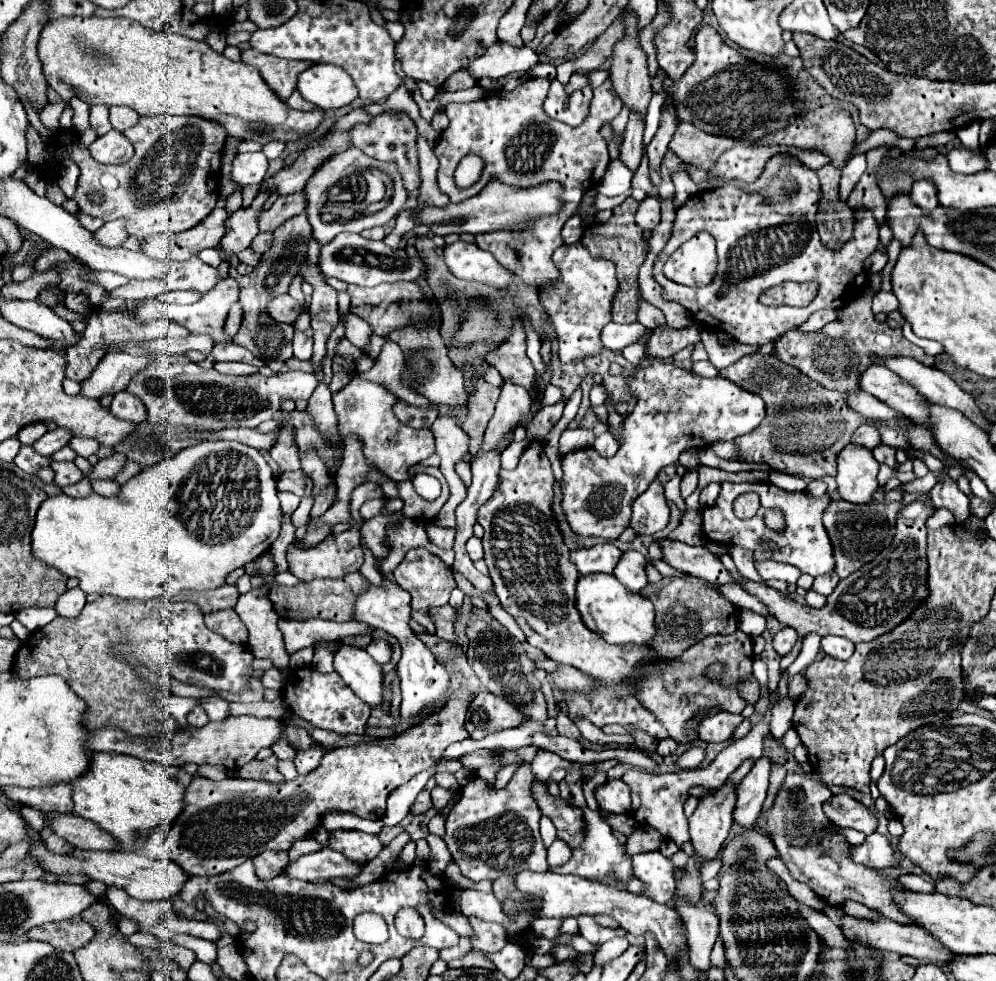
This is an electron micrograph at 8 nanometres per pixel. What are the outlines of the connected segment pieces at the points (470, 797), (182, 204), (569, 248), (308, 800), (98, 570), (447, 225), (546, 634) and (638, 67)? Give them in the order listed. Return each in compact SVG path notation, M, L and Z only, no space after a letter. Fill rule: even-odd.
M522 765L504 789L490 791L490 789L486 789L484 781L474 779L466 787L462 787L462 799L452 807L452 811L446 819L444 843L448 845L448 851L452 853L452 859L460 867L462 875L468 877L470 881L490 879L490 881L494 881L494 895L502 905L506 899L512 899L518 903L516 914L507 915L518 927L514 939L508 937L508 929L500 923L486 923L478 917L468 917L468 921L474 929L470 941L472 941L472 947L478 951L496 953L508 943L518 943L520 947L528 949L530 939L534 939L534 935L530 933L530 927L536 917L532 917L532 913L526 909L526 903L532 901L538 907L540 899L520 893L514 885L514 877L508 877L508 875L518 875L524 869L548 871L546 849L544 849L544 843L542 843L540 831L538 831L538 821L542 815L540 815L536 801L532 801L530 783L532 783L530 765ZM462 855L474 857L474 863L466 863L468 871L460 863ZM496 877L500 877L500 879L496 879ZM526 939L528 939L528 943L526 943Z
M156 115L140 117L124 135L134 145L134 157L124 165L102 165L80 143L80 137L74 131L62 129L44 149L42 171L56 177L54 171L64 159L72 159L80 167L76 193L72 197L80 211L104 221L126 219L126 231L132 237L182 233L198 225L214 209L218 199L216 191L220 183L222 147L226 141L224 129L200 117ZM92 191L104 193L102 205L90 203L88 195Z
M562 245L554 251L554 265L560 271L560 287L544 289L540 303L552 319L558 335L558 355L562 363L598 355L602 349L600 331L610 323L610 305L616 293L616 267L608 259L594 259L584 245Z
M460 687L450 693L450 699L444 707L424 717L420 723L412 725L410 729L398 735L372 741L372 743L334 747L322 757L320 765L314 771L310 771L308 775L298 775L294 781L268 783L268 781L244 781L238 777L210 781L206 777L194 777L184 797L186 809L178 817L178 821L172 827L160 827L160 829L154 829L152 833L144 833L142 837L138 837L138 851L144 851L144 855L152 859L168 857L176 861L190 875L220 875L238 867L240 863L248 859L254 859L258 853L266 849L288 851L294 841L312 835L328 811L354 813L362 819L382 819L386 809L386 799L396 787L404 785L416 773L438 763L440 755L446 751L448 745L468 737L464 719L476 695L478 693L466 687Z
M204 441L198 445L192 445L188 449L182 449L178 455L160 461L144 471L140 471L136 477L132 477L128 483L122 485L120 493L116 497L100 497L96 493L84 497L84 499L72 499L68 495L56 495L48 497L36 515L36 525L32 531L32 551L34 557L56 567L66 577L76 577L80 581L80 589L84 593L98 593L98 595L114 595L120 599L136 599L136 601L148 601L154 597L162 597L166 601L174 599L180 591L204 591L204 589L218 589L226 583L226 577L230 571L244 567L246 563L254 561L256 557L270 551L274 539L280 533L282 525L282 509L276 493L276 481L270 465L262 457L262 453L250 445L244 445L240 441Z
M490 181L488 187L484 187L482 193L476 197L470 197L462 203L448 203L444 207L424 207L420 211L414 211L412 219L418 225L428 225L434 235L450 235L450 233L490 233L496 229L510 229L512 225L532 221L540 215L556 213L560 209L560 193L562 185L560 183L544 183L540 187L532 189L512 189L510 185L504 185L500 181Z
M532 441L530 447L522 453L520 463L514 471L500 471L500 483L498 489L494 491L494 495L478 509L478 523L484 529L484 537L482 537L482 545L484 545L484 561L488 565L490 577L494 581L494 589L496 595L500 599L500 605L516 619L516 623L520 625L520 629L526 635L526 641L532 647L538 647L540 651L544 651L544 655L552 661L558 663L568 663L572 667L576 667L578 671L582 671L584 675L592 677L598 687L586 695L580 691L562 691L564 701L568 705L568 717L574 719L588 719L590 723L594 723L596 727L604 727L610 723L622 725L626 729L638 729L638 731L646 731L650 737L654 737L656 741L662 741L668 735L668 731L660 725L660 721L638 701L636 697L636 681L640 679L640 667L648 661L654 663L670 663L670 657L662 657L658 655L654 649L650 649L648 645L623 644L614 645L606 643L600 635L592 633L582 621L580 621L580 613L576 613L574 607L574 593L576 593L576 581L578 581L578 573L576 569L572 569L572 563L568 561L568 553L570 549L564 545L562 533L556 527L550 503L552 503L552 485L554 485L554 473L550 467L550 461L544 453L544 447L540 441Z
M622 9L626 21L626 39L622 39L612 53L612 69L610 79L614 91L622 99L622 103L634 111L646 115L648 103L652 99L652 87L646 67L646 53L638 45L638 29L636 15L630 15L628 9Z

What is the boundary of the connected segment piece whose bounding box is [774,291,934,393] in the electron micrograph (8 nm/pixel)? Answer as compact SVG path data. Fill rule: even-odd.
M860 293L842 309L842 323L832 321L826 329L814 333L798 333L796 329L786 331L784 337L776 341L774 355L780 361L800 369L804 375L814 379L818 385L826 389L836 389L840 393L856 393L860 391L860 375L872 365L872 359L886 357L914 357L928 367L934 367L934 357L926 355L920 347L912 345L904 339L900 329L888 327L888 323L880 323L872 313L872 295ZM892 335L892 337L890 337ZM866 363L866 365L864 365ZM852 369L852 371L846 371Z

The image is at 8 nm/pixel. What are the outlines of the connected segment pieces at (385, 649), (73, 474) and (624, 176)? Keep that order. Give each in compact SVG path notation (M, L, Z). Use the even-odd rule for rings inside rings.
M372 639L372 641L368 643L366 651L368 651L374 659L378 659L380 665L388 663L390 657L392 657L392 649L390 649L390 643L388 643L386 639Z
M72 461L52 463L52 469L54 469L54 483L58 487L66 487L66 485L78 483L82 479L82 471Z
M612 161L606 169L606 175L598 183L598 193L606 197L616 197L620 193L626 193L630 189L630 179L632 175L628 169L624 169L618 161Z

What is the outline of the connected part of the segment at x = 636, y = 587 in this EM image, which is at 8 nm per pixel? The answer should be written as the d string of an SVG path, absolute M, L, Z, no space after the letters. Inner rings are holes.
M624 551L624 561L616 565L614 575L630 593L640 593L648 585L644 565L646 565L644 555L640 555L638 551Z

